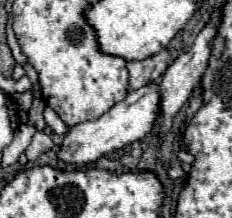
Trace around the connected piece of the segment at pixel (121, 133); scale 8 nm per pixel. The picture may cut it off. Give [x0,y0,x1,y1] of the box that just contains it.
[59,83,161,165]

